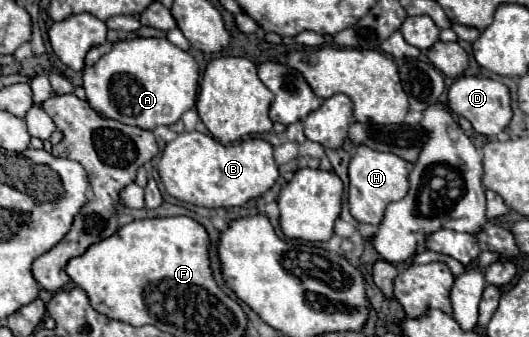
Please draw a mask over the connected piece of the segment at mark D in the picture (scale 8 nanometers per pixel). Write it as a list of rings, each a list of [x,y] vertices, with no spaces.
[[[461,76],[457,78],[449,92],[447,92],[447,106],[453,114],[463,116],[471,122],[473,130],[485,136],[495,136],[501,130],[505,130],[505,126],[511,120],[511,96],[507,86],[503,86],[497,80],[491,78],[477,78],[477,76]]]

